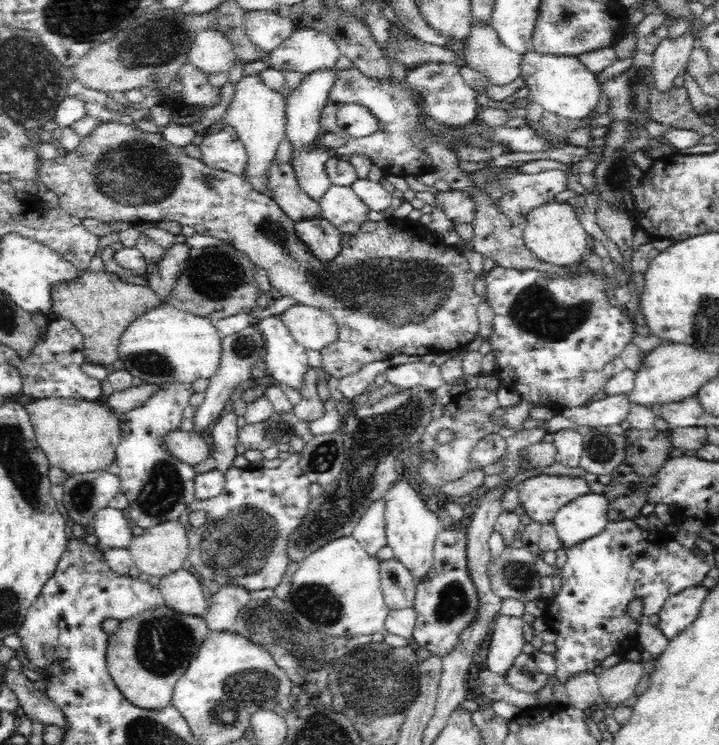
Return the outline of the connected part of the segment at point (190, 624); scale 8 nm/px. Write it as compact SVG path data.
M166 604L160 609L145 611L120 621L118 631L109 636L107 669L132 705L148 710L167 708L173 700L174 684L186 672L208 632L203 617L180 614Z

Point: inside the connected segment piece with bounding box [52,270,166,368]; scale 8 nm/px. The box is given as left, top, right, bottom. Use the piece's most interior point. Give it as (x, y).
(101, 305)

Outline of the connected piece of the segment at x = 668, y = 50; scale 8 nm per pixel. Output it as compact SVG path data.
M691 33L682 34L672 40L664 38L660 41L649 66L658 93L668 93L674 87L674 79L687 68L689 56L694 49L695 38Z

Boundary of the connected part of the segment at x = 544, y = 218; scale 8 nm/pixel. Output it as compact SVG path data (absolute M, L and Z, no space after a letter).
M550 200L546 204L533 208L527 214L523 226L523 238L526 247L534 253L540 261L552 265L570 266L574 263L583 263L582 256L586 252L588 234L579 220L581 210L579 205L571 201L557 202Z

